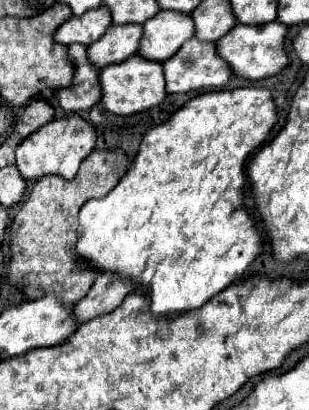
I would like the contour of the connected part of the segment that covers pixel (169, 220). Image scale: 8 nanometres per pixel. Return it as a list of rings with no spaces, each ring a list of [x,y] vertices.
[[[241,87],[193,97],[165,123],[147,131],[137,157],[113,191],[81,207],[79,259],[103,273],[111,271],[135,279],[135,285],[149,293],[153,315],[183,313],[201,307],[229,287],[263,251],[263,233],[245,209],[245,165],[267,141],[275,123],[277,109],[269,89]]]

